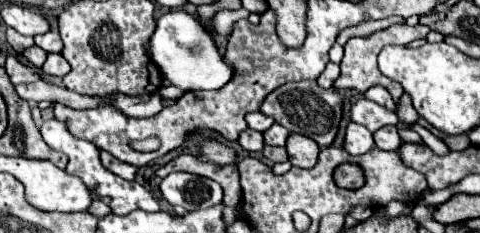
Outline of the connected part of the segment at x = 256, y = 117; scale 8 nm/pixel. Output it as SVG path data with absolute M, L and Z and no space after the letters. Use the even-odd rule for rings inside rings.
M251 112L251 114L247 114L245 120L247 120L249 128L257 130L257 132L265 132L275 122L271 116L265 116L263 112Z

